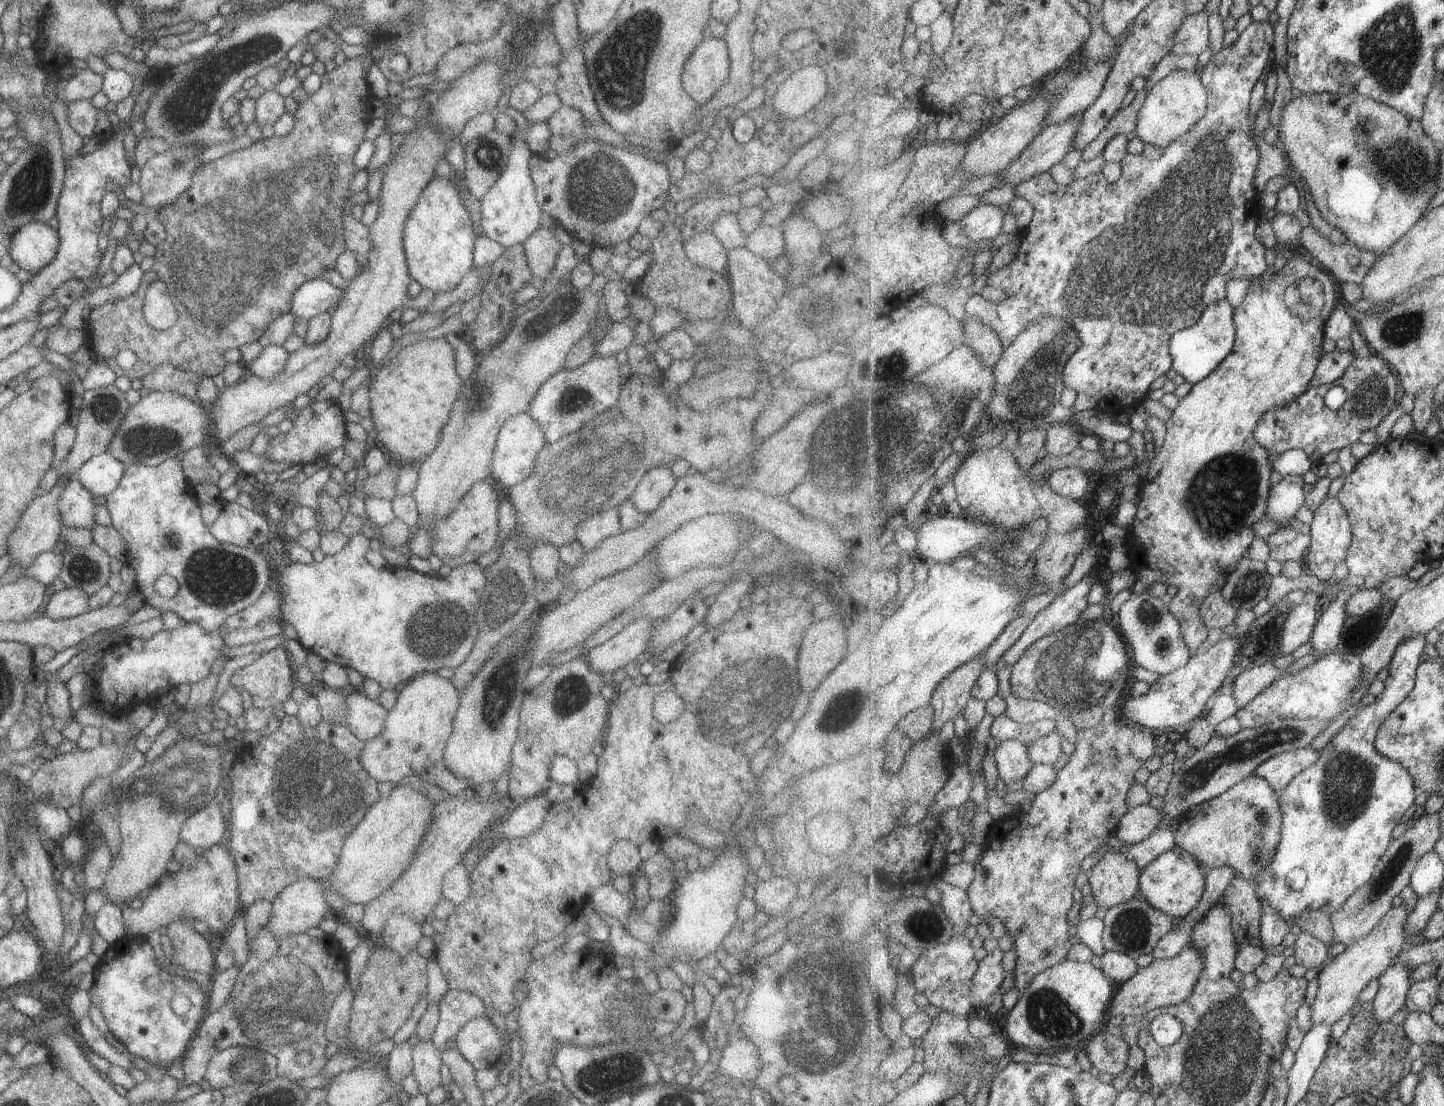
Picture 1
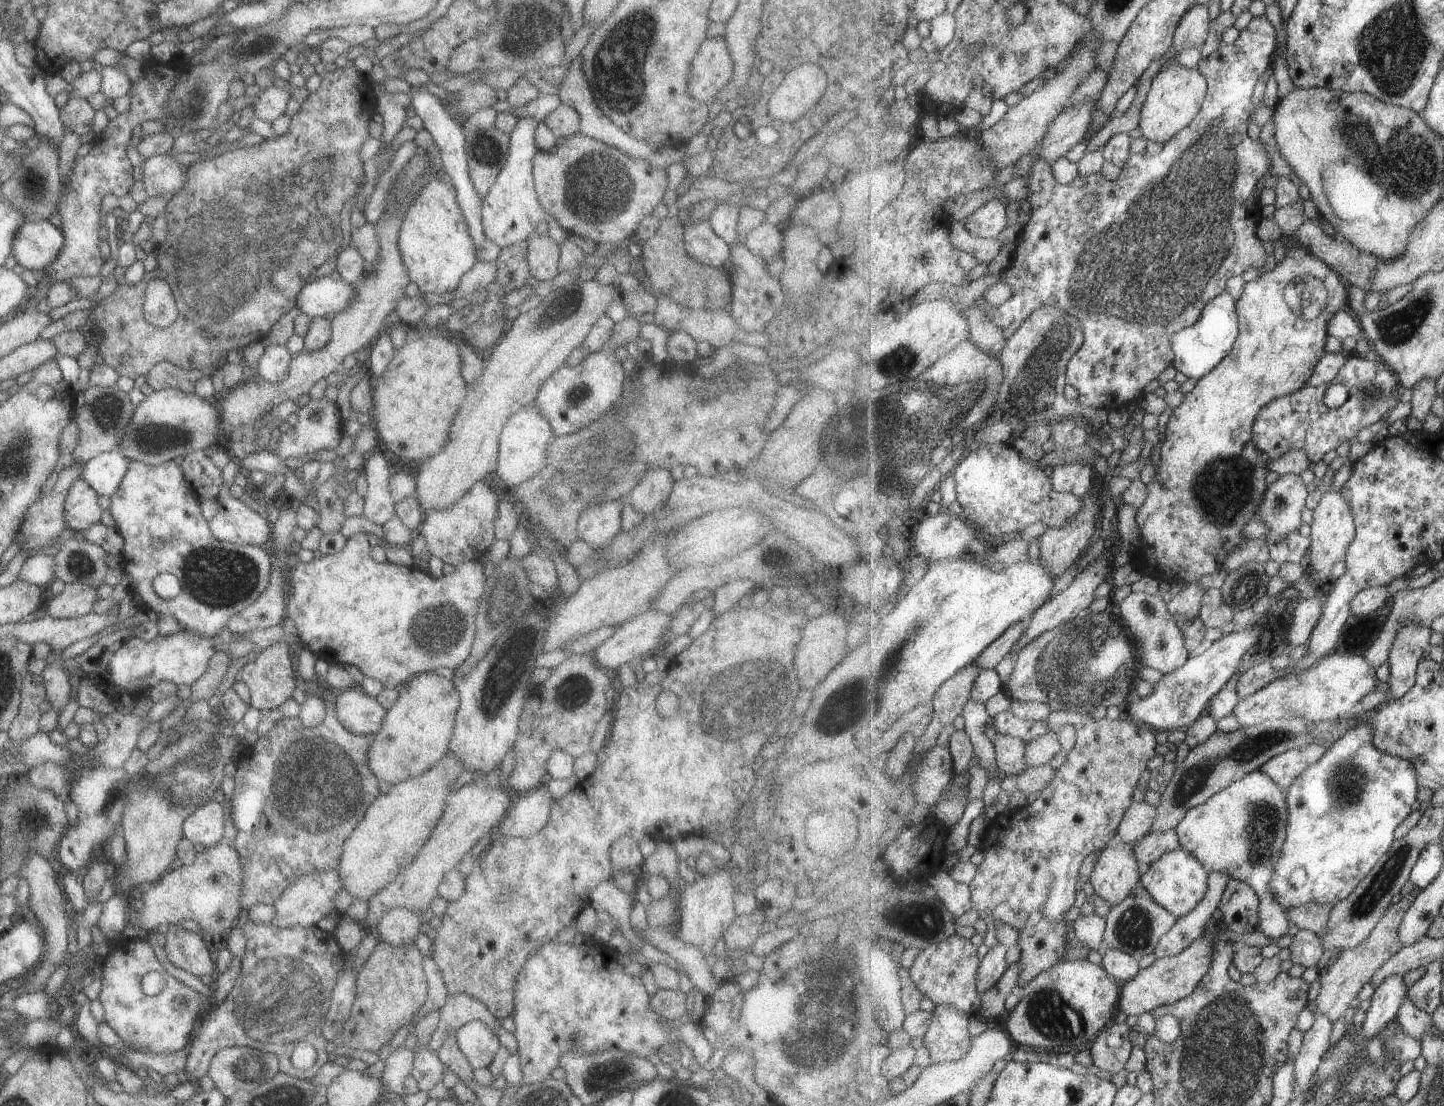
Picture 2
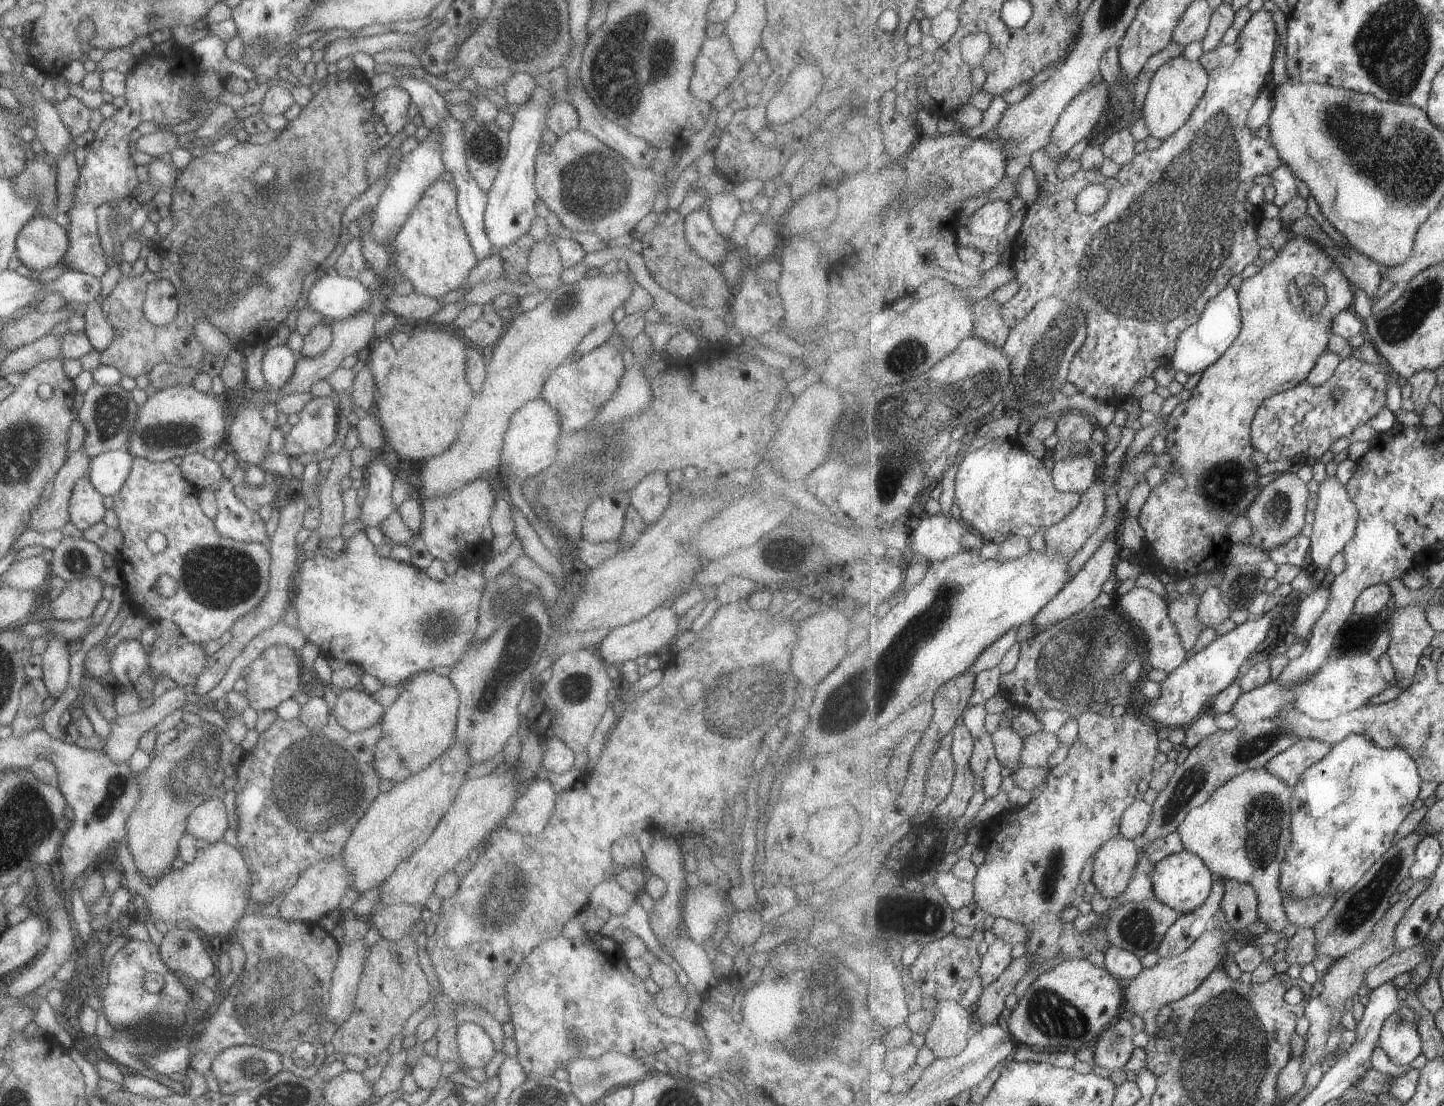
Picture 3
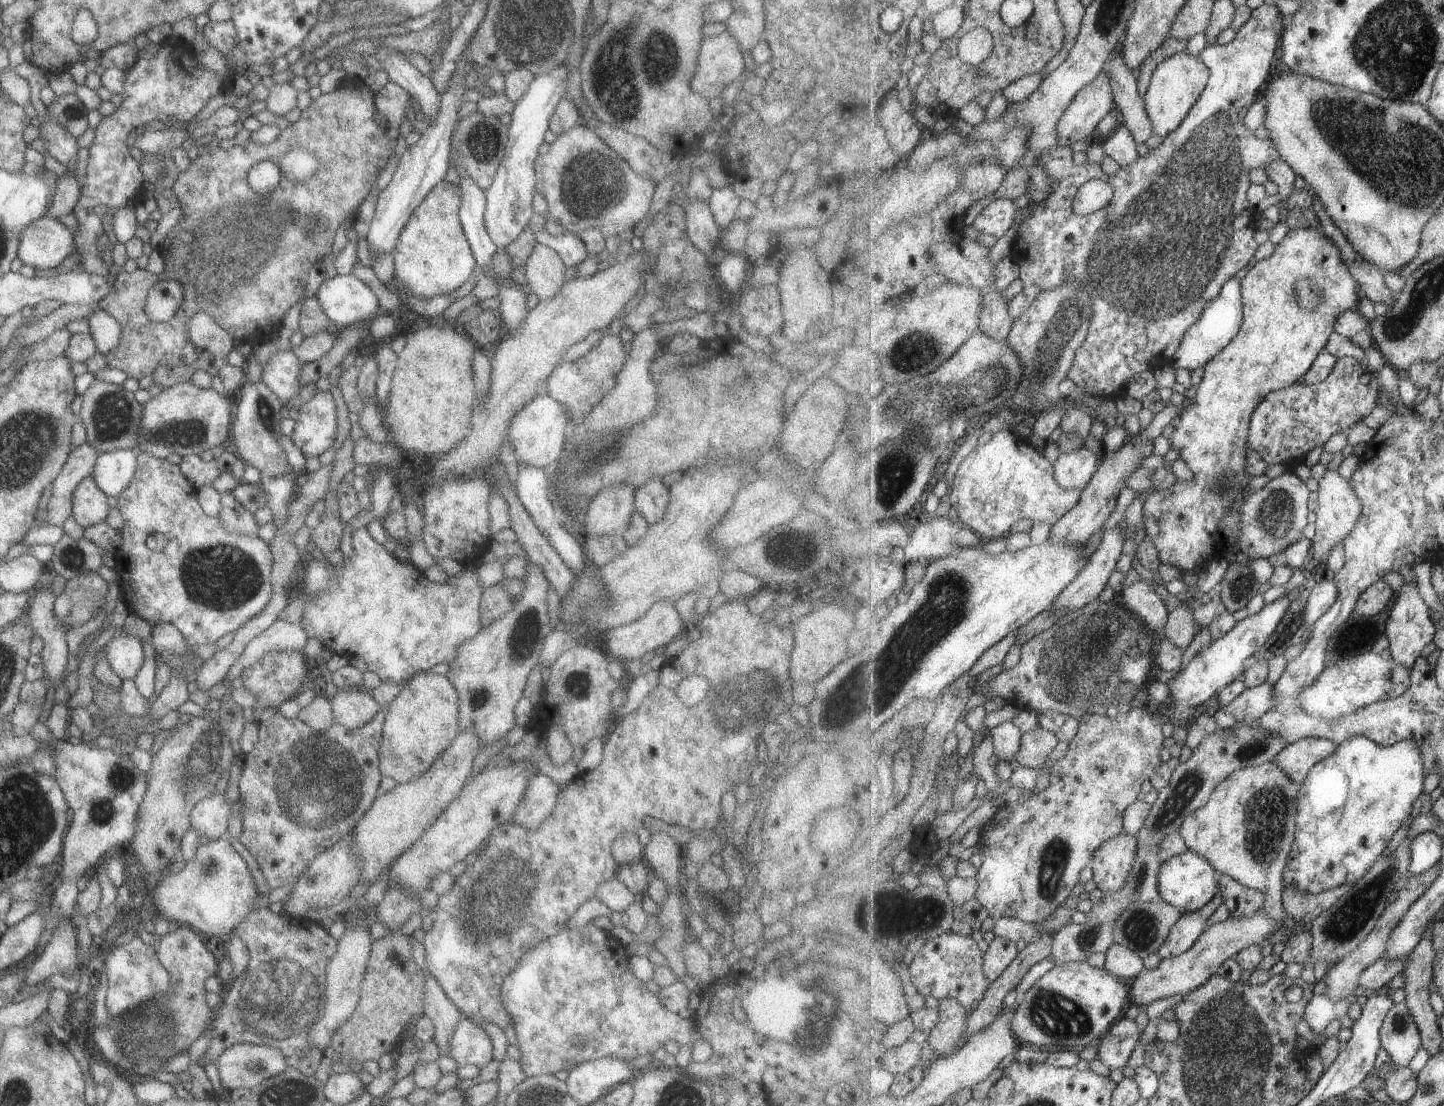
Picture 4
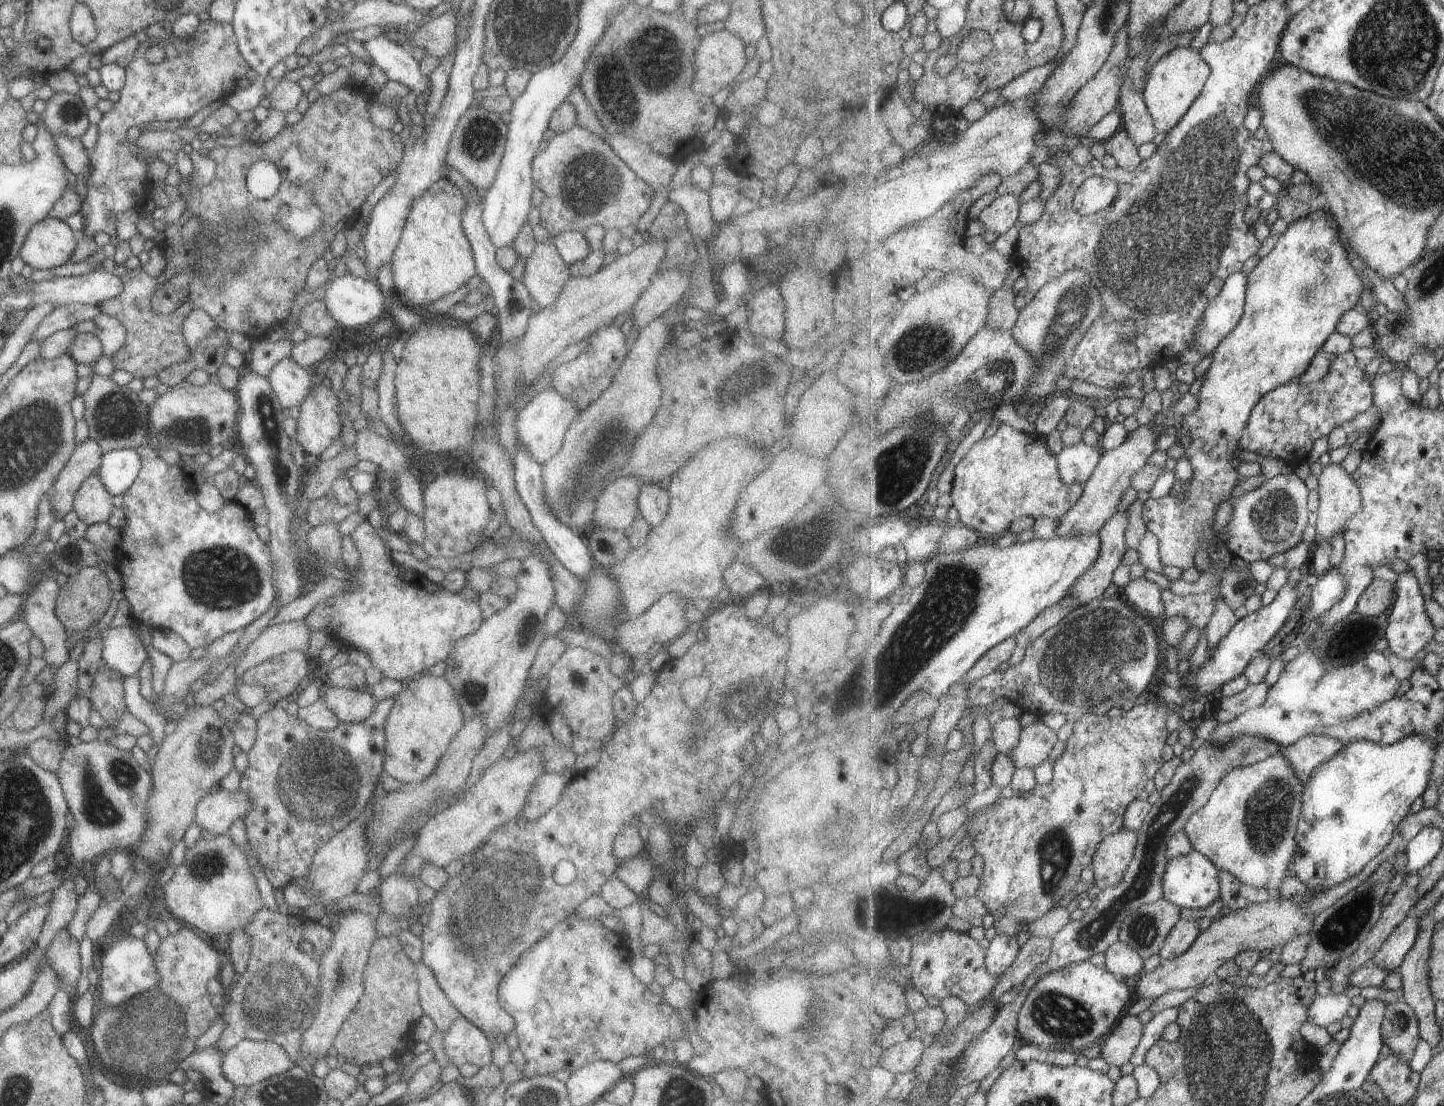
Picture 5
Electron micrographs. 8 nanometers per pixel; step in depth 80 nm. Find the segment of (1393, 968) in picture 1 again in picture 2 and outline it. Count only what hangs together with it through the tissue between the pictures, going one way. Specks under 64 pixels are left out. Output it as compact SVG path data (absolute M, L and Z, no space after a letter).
M1393 975L1376 987L1372 1001L1366 1010L1366 1020L1361 1030L1363 1039L1377 1037L1391 1021L1398 1018L1398 1012L1408 998L1408 987L1403 982L1403 975Z

